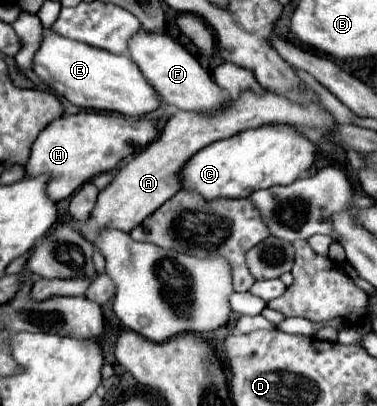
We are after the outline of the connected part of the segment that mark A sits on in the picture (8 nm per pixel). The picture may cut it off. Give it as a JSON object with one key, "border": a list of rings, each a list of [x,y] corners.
{"border":[[[270,91],[262,93],[262,97],[254,97],[254,93],[242,93],[238,101],[230,101],[230,109],[226,109],[226,113],[214,113],[214,117],[202,117],[202,113],[198,115],[198,113],[176,111],[166,121],[160,135],[154,141],[150,141],[150,145],[144,151],[134,155],[134,159],[114,175],[112,183],[98,193],[98,201],[88,217],[86,227],[82,229],[84,239],[94,243],[102,229],[120,229],[124,233],[130,233],[150,213],[154,213],[166,199],[178,193],[180,185],[176,175],[190,155],[194,155],[196,151],[200,151],[202,147],[214,141],[228,139],[236,133],[268,123],[294,123],[297,127],[301,126],[302,133],[316,145],[324,140],[330,140],[332,127],[336,125],[330,113],[320,105],[318,109],[314,109],[314,105],[298,107],[292,101],[286,101],[286,97],[274,95]]]}

